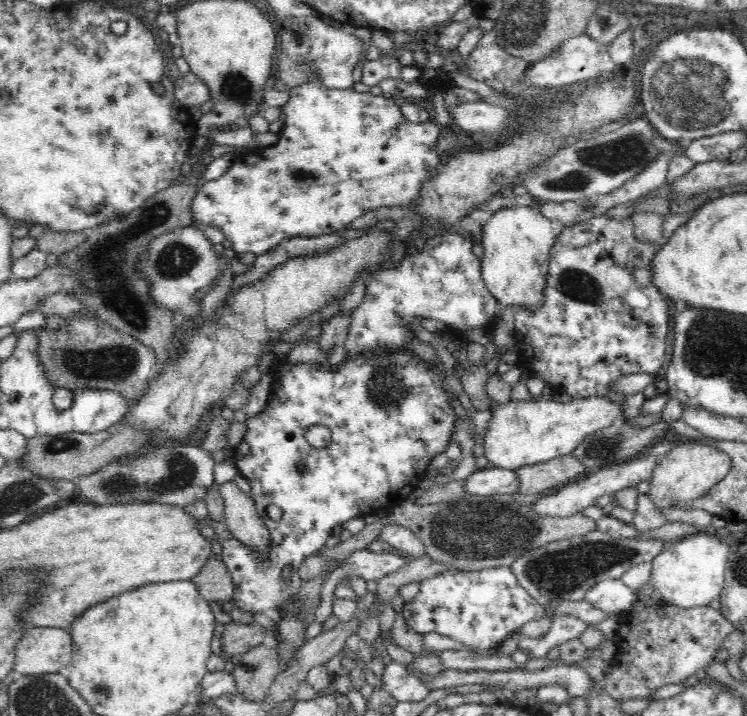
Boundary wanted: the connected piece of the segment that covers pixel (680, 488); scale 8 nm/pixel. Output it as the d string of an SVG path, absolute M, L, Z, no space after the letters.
M681 440L656 464L647 496L660 508L687 506L718 484L730 470L730 457L710 443Z

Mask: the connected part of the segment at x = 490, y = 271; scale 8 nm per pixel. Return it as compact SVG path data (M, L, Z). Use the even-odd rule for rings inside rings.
M521 204L498 210L481 228L484 248L481 276L500 308L526 307L533 311L544 300L546 276L550 267L550 251L556 242L551 221L538 210Z

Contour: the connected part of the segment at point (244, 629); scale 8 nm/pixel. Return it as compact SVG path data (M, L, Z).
M233 621L226 624L224 628L222 648L230 658L245 654L253 647L266 644L266 630L258 623L239 624Z

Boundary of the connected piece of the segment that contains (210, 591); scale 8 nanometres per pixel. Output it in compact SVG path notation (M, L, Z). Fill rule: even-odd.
M212 554L207 563L191 578L206 600L230 601L234 583L223 559Z

